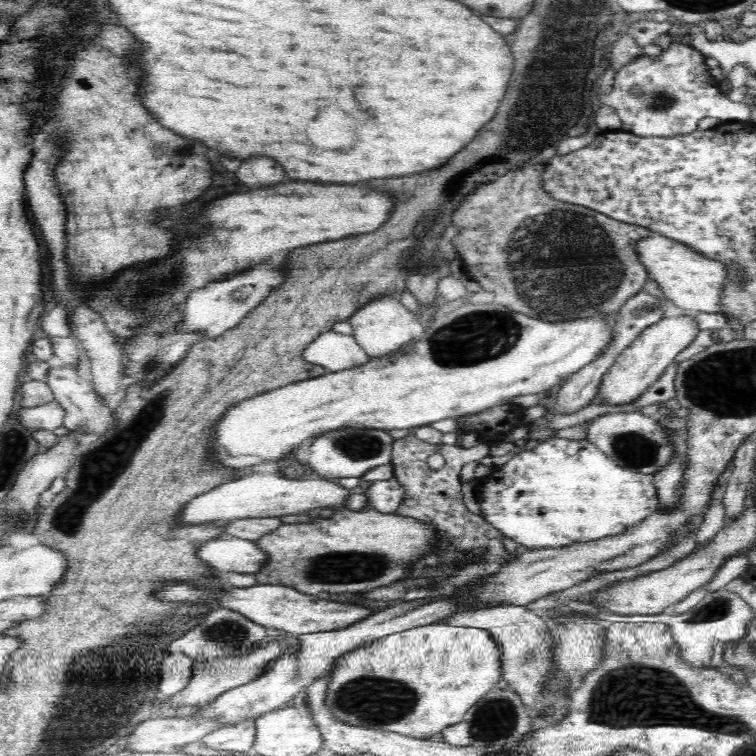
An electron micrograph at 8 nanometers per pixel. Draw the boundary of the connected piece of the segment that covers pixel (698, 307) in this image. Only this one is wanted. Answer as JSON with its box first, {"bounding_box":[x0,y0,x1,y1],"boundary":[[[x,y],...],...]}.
{"bounding_box":[636,233,728,313],"boundary":[[[653,233],[648,238],[636,242],[636,253],[644,263],[648,278],[655,280],[666,298],[681,310],[693,310],[698,313],[722,313],[722,288],[728,282],[726,263],[710,259],[696,252],[692,247],[671,239],[661,233]]]}

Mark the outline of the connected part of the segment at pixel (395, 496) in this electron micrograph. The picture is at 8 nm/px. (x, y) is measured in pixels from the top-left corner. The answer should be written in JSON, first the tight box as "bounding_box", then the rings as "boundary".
{"bounding_box":[365,476,404,514],"boundary":[[[393,476],[389,480],[372,482],[365,495],[368,496],[366,508],[392,514],[404,498],[404,486]]]}

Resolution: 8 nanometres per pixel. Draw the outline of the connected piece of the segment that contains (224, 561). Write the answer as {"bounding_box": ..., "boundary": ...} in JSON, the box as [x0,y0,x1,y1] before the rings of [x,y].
{"bounding_box":[197,536,268,575],"boundary":[[[227,536],[204,543],[197,555],[216,572],[254,575],[268,562],[268,553],[254,541]]]}

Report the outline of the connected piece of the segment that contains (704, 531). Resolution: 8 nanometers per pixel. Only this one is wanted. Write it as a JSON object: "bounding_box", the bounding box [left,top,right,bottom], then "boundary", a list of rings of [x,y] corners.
{"bounding_box":[695,460,734,548],"boundary":[[[730,460],[728,468],[716,478],[716,486],[714,486],[714,492],[712,492],[712,498],[710,498],[709,512],[706,513],[706,519],[702,524],[702,527],[695,533],[695,541],[698,548],[706,546],[710,540],[714,540],[714,536],[726,528],[726,514],[724,511],[724,493],[727,487],[728,478],[733,474],[734,463]]]}

